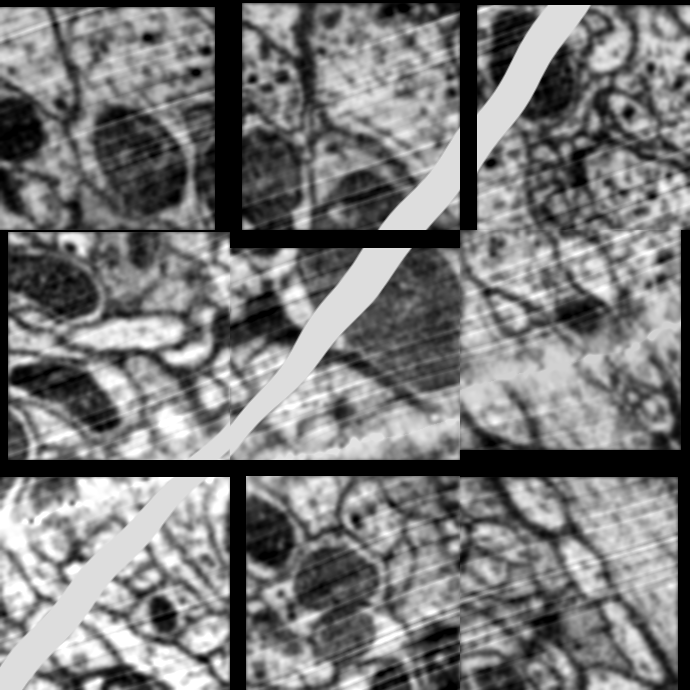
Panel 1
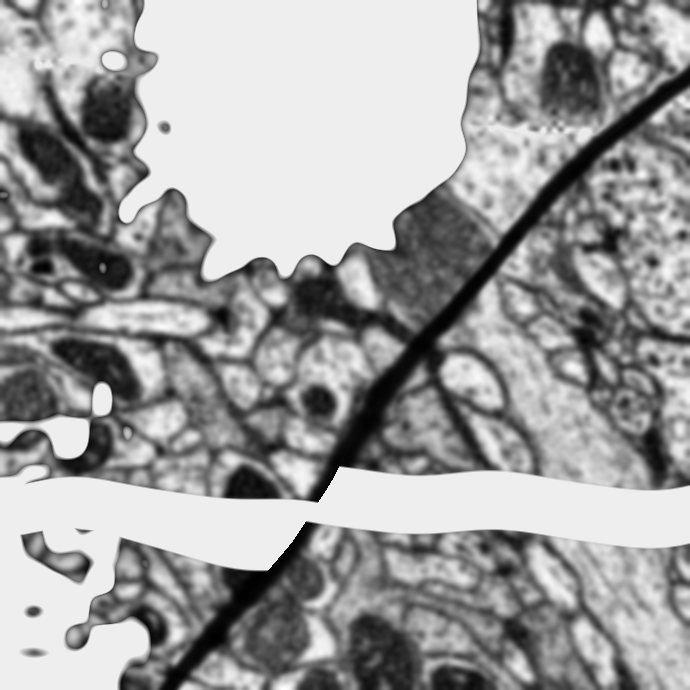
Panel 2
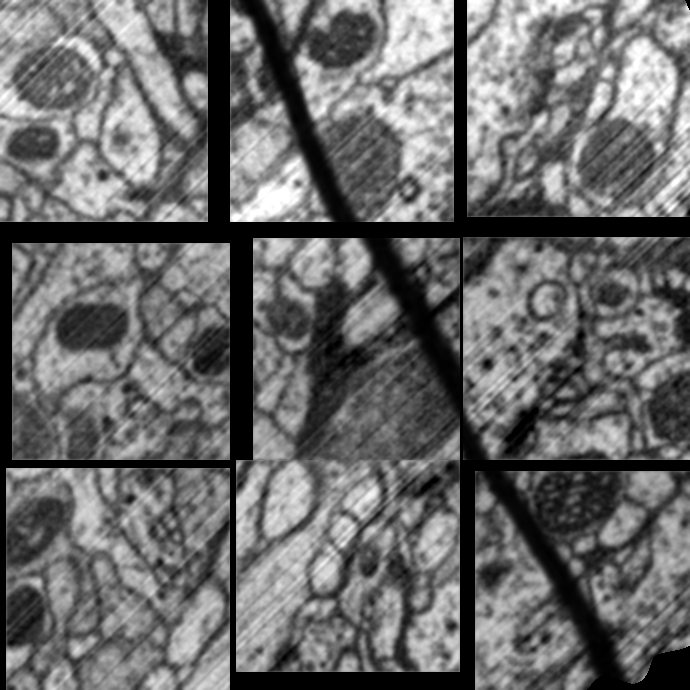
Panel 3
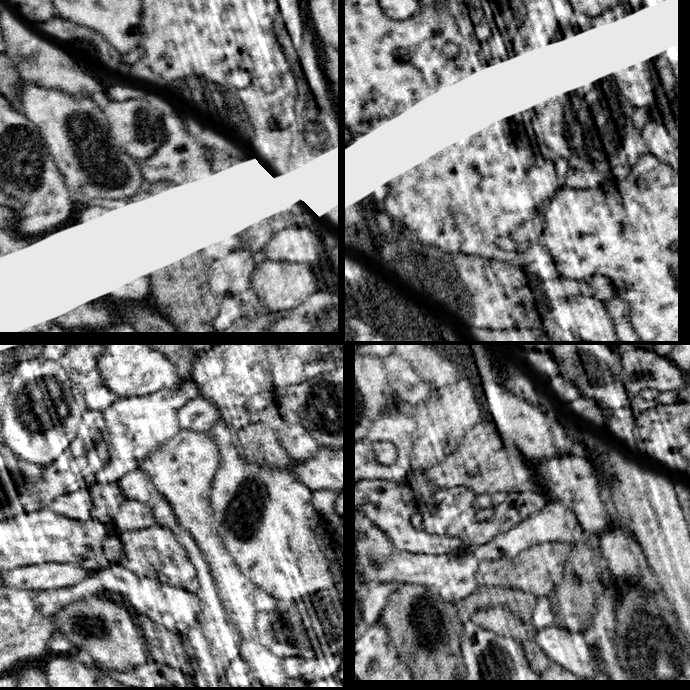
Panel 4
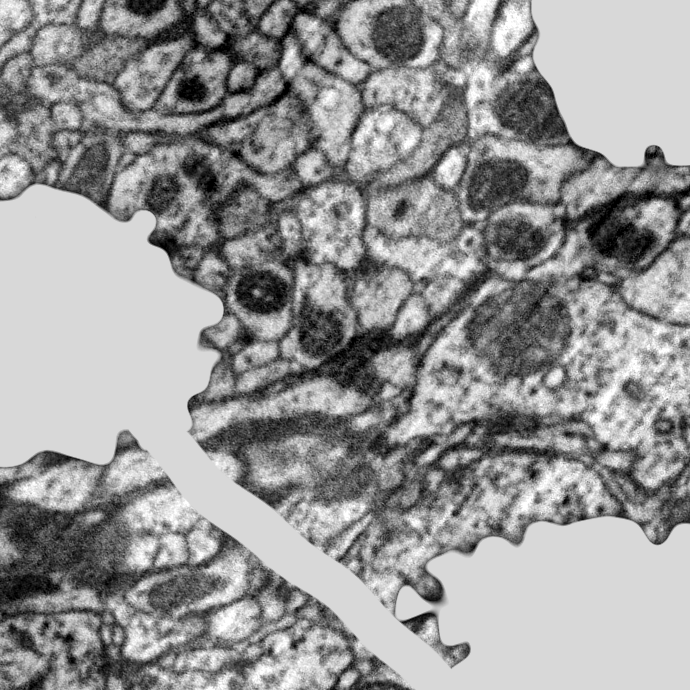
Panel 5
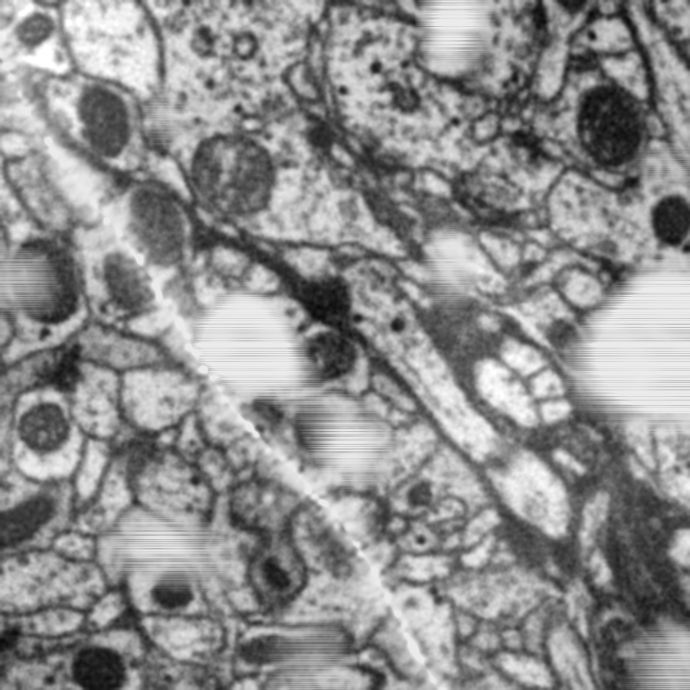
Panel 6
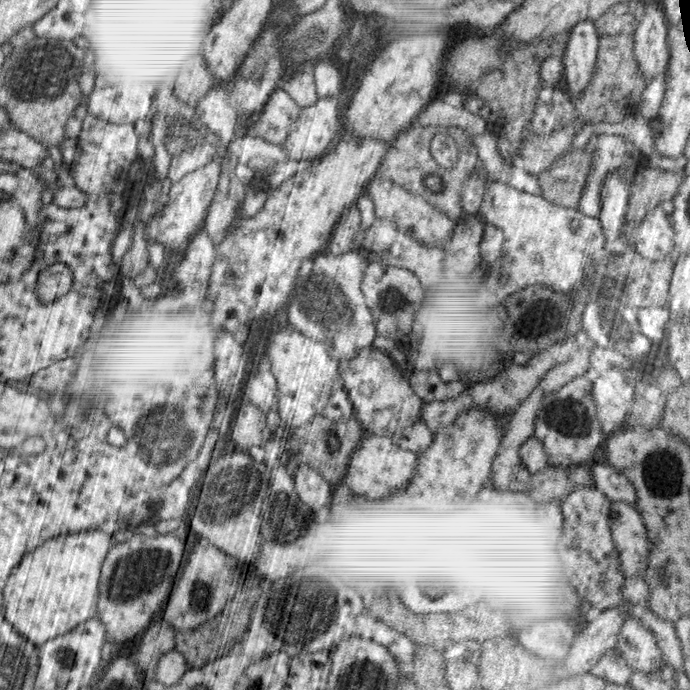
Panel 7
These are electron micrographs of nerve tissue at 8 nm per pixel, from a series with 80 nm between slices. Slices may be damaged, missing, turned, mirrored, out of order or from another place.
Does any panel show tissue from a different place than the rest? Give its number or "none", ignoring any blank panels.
none

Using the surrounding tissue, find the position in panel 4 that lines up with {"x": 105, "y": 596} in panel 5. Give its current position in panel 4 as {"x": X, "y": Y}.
{"x": 623, "y": 421}

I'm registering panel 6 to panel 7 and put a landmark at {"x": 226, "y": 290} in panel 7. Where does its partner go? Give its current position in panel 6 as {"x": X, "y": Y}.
{"x": 362, "y": 266}

